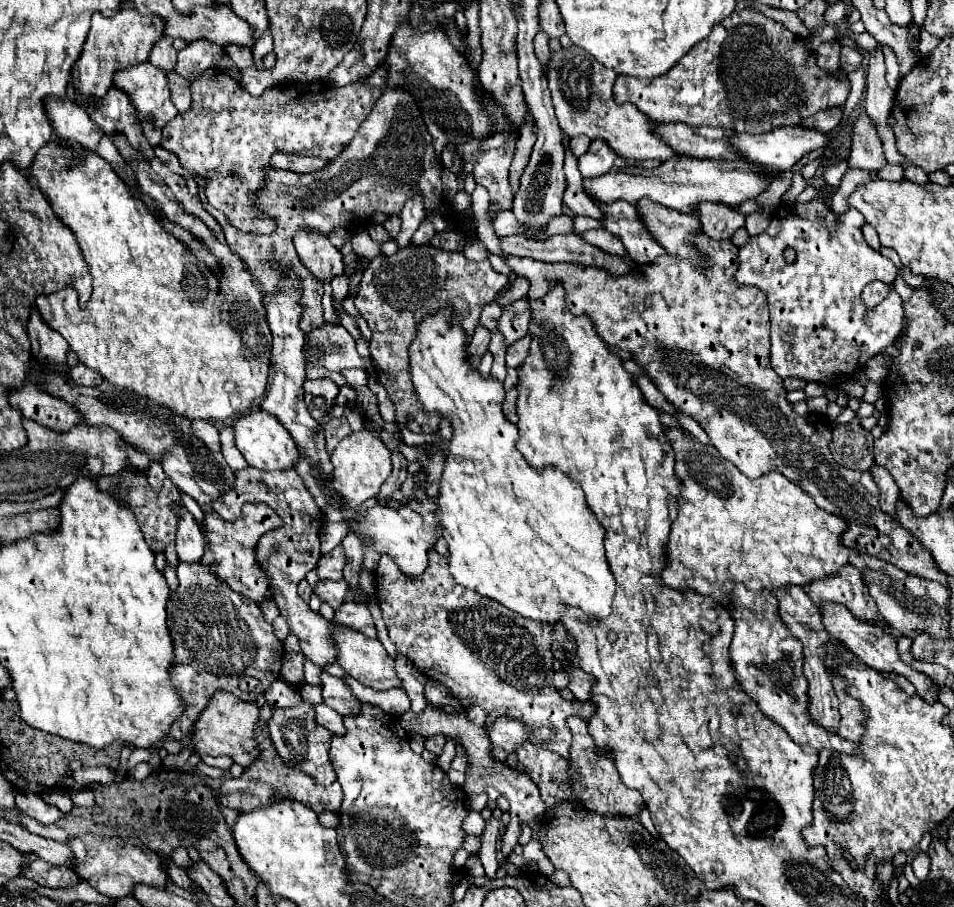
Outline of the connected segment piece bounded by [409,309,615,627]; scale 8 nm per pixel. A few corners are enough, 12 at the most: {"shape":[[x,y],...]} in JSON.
{"shape":[[451,309],[411,381],[453,439],[437,497],[455,581],[545,625],[611,613],[605,527],[535,471]]}

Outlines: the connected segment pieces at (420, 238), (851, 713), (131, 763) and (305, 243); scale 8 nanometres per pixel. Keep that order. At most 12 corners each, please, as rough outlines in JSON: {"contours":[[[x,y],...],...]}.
{"contours":[[[423,221],[411,243],[427,245],[435,235],[433,225]],[[833,679],[841,711],[841,739],[859,743],[863,711],[847,695],[847,683]],[[135,748],[128,759],[128,770],[141,762],[148,763],[148,749]],[[319,231],[295,233],[301,263],[321,279],[343,273],[343,255]]]}

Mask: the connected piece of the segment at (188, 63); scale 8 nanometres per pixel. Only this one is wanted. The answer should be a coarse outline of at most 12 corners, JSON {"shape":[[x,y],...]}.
{"shape":[[195,41],[179,51],[175,71],[195,81],[215,67],[223,49]]}

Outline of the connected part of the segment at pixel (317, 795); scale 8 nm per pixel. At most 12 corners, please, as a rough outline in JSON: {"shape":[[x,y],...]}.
{"shape":[[259,723],[261,757],[225,777],[221,807],[247,813],[275,797],[337,811],[339,783],[317,785],[287,767]]}

